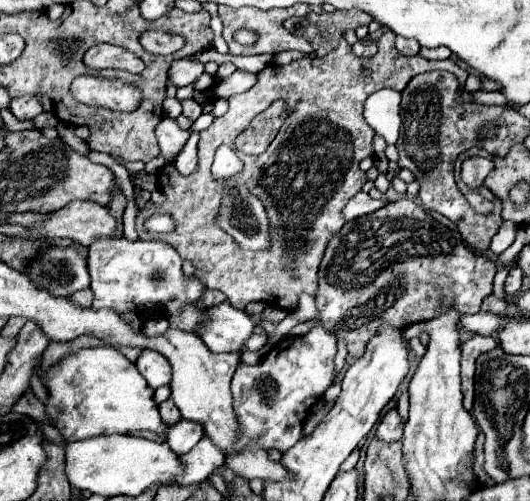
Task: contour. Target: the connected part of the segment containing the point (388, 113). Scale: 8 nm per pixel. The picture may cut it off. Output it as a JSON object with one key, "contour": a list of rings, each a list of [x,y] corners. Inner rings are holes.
{"contour":[[[382,88],[368,96],[364,104],[364,118],[368,126],[382,136],[388,144],[396,144],[402,125],[400,115],[401,93],[390,88]]]}

